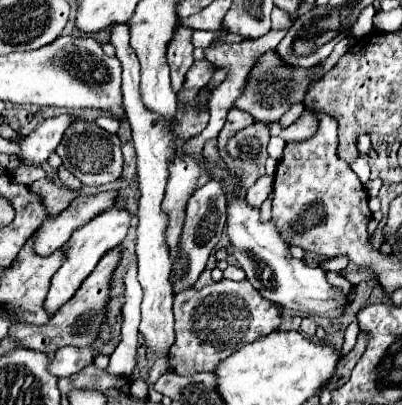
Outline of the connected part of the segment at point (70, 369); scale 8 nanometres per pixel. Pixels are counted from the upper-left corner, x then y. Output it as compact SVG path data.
M65 346L59 348L49 362L49 372L57 378L63 376L73 376L81 372L85 366L93 362L93 350L91 348L75 348L75 346Z

